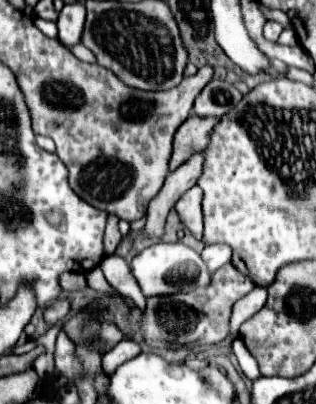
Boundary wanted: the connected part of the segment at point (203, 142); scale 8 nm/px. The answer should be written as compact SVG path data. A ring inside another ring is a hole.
M190 116L174 136L174 152L170 158L170 170L176 170L184 164L194 152L202 152L210 142L210 130L218 124L218 118L198 118Z

